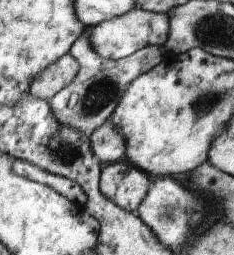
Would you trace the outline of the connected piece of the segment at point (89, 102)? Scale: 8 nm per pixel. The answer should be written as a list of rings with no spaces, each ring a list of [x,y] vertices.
[[[84,32],[78,36],[78,40],[74,42],[69,53],[78,60],[80,70],[76,78],[66,88],[59,90],[50,98],[48,104],[50,104],[54,118],[62,126],[68,126],[72,130],[78,130],[78,132],[87,135],[93,133],[94,130],[100,128],[110,119],[130,82],[134,78],[138,78],[138,75],[152,70],[154,66],[162,62],[166,55],[164,49],[159,46],[146,46],[146,48],[134,52],[125,60],[105,59],[92,50],[90,40],[86,38]]]

